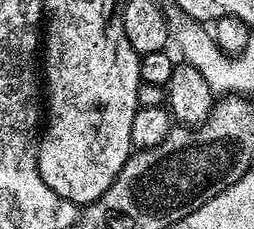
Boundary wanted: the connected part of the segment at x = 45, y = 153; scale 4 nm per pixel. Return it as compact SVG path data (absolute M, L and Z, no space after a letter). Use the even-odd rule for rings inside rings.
M130 40L125 42L47 42L43 43L42 49L42 65L43 77L46 79L47 97L46 97L46 125L42 130L42 137L38 142L36 159L38 160L38 172L42 176L42 180L46 180L46 184L50 188L54 188L54 192L58 192L58 196L62 196L66 200L76 203L77 200L86 200L89 202L97 202L106 191L114 184L114 180L122 168L126 164L126 160L132 153L134 147L130 140L130 128L134 124L134 116L140 109L140 101L138 100L138 88L140 87L140 59L141 55L134 52L134 48L130 48Z

